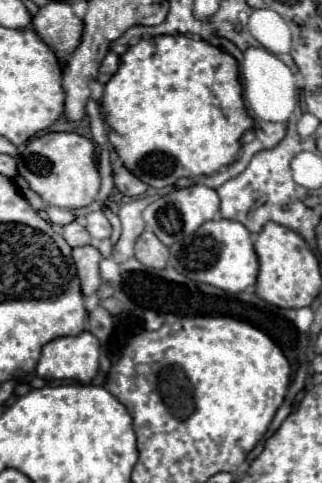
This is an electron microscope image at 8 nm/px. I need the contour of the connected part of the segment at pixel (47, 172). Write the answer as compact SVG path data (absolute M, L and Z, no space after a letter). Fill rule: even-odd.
M48 132L30 140L18 156L18 174L28 182L30 190L40 194L44 202L58 208L82 208L96 200L100 190L100 172L94 156L94 144L74 132Z

